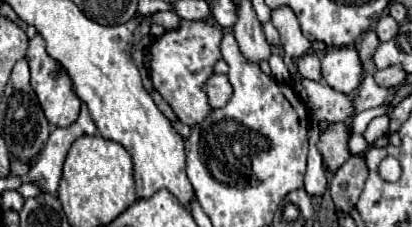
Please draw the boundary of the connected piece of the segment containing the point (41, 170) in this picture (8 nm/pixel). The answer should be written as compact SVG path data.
M83 105L79 119L71 127L53 129L37 163L31 167L31 171L27 173L27 179L23 181L37 183L45 193L55 193L59 179L61 179L61 167L63 167L63 161L71 143L83 135L95 135L95 133L97 133L97 127L93 119L89 117L87 107Z

